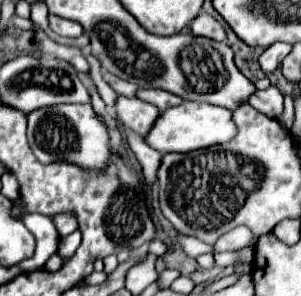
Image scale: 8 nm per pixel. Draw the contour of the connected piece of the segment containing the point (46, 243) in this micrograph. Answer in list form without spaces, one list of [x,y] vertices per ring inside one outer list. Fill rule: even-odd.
[[[24,213],[22,215],[24,225],[34,233],[36,237],[36,251],[30,259],[24,259],[18,263],[18,267],[22,271],[32,271],[32,269],[40,269],[38,265],[44,265],[46,259],[56,253],[60,237],[56,227],[50,217],[42,217],[38,213]]]

